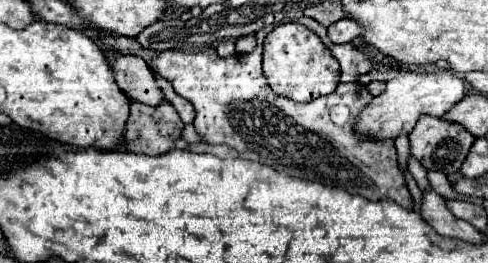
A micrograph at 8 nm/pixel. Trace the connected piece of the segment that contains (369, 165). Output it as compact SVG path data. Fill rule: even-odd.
M300 17L295 22L311 29L325 47L331 49L333 57L341 65L341 81L337 89L325 97L319 97L313 103L295 103L285 97L277 97L261 71L261 53L263 39L279 23L265 25L257 31L257 47L247 55L231 55L227 59L219 57L215 49L199 53L181 53L181 51L149 51L143 49L135 39L105 35L105 49L115 53L139 55L155 69L161 77L169 79L175 93L191 101L197 111L193 121L201 143L207 145L227 145L233 147L241 159L261 161L275 171L287 173L291 177L311 179L325 185L345 187L351 193L357 193L369 201L393 199L403 207L413 209L413 199L397 165L397 153L391 139L363 137L355 133L355 121L359 113L371 103L373 95L359 85L357 77L371 71L369 59L357 51L351 43L335 45L327 37L327 29L308 17ZM345 105L349 109L349 119L343 125L337 125L331 119L331 109Z

